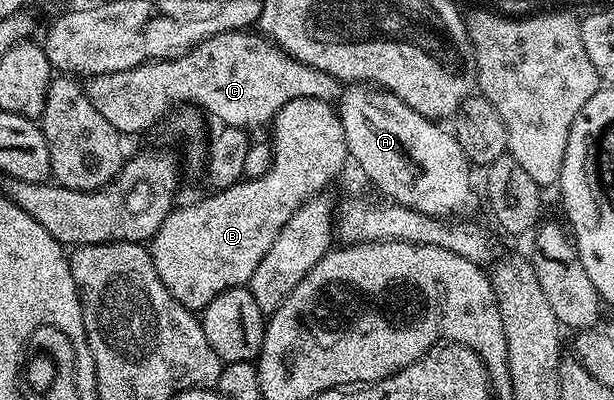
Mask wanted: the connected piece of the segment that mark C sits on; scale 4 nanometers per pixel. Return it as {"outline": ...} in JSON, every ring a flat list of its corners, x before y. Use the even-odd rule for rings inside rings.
{"outline":[[257,31,220,33,199,43,182,57,170,61,146,60,145,64,137,65,134,69,90,76,88,82,89,85,84,86,84,91,91,103,95,103,95,111,99,111,99,115,103,115,103,119,107,119,107,123,111,123,111,127,115,127,122,135,141,133,144,129,151,128,165,112,168,114,184,105,196,107,210,118,218,117,221,125,234,125,246,131,253,131,256,125,268,126,273,116,295,99,319,99,333,103,343,92,342,82,337,81,335,75,319,71,287,55,287,51,279,48,276,41,270,41]]}

